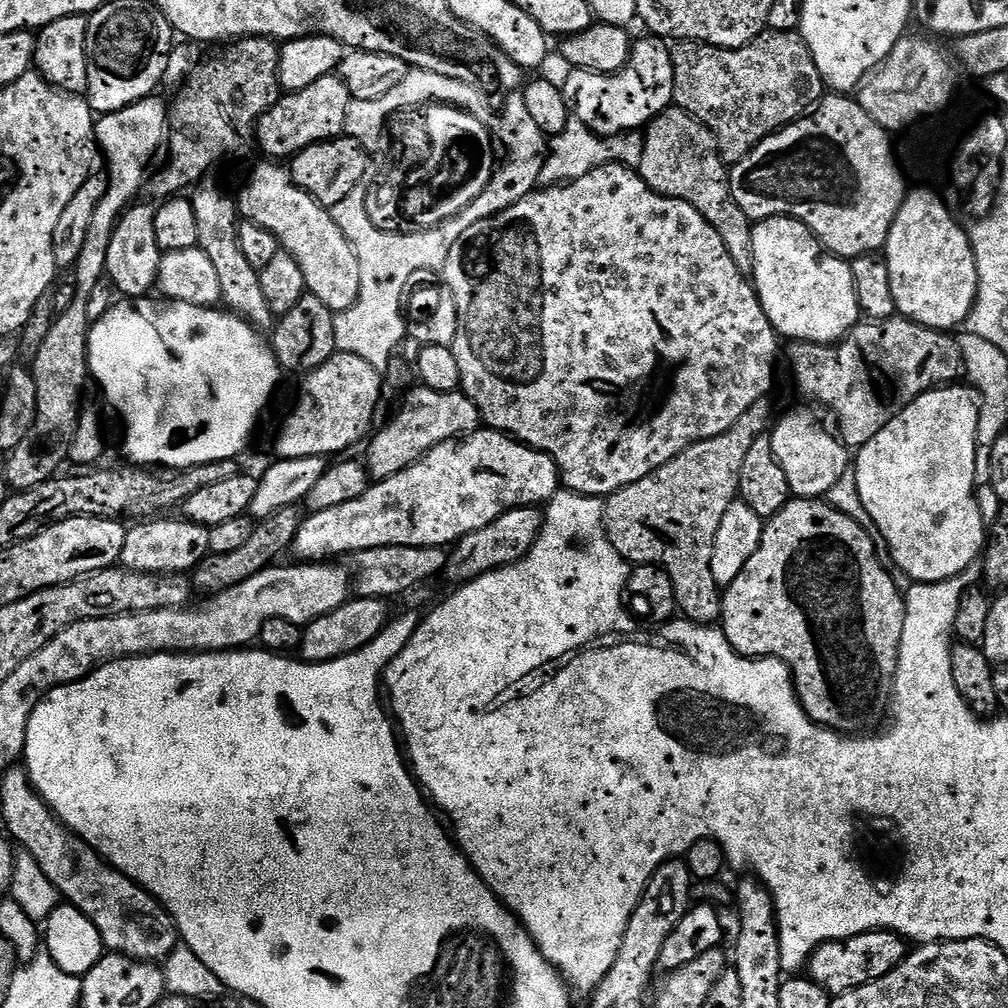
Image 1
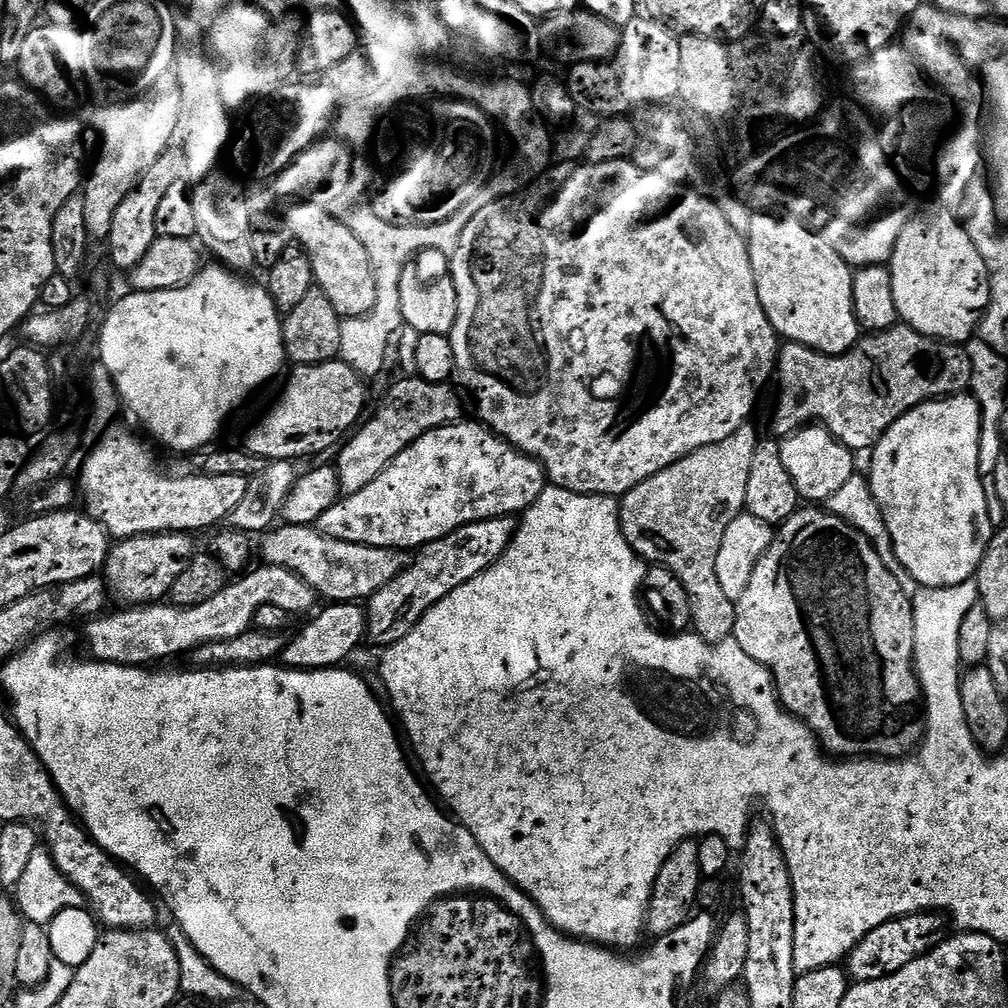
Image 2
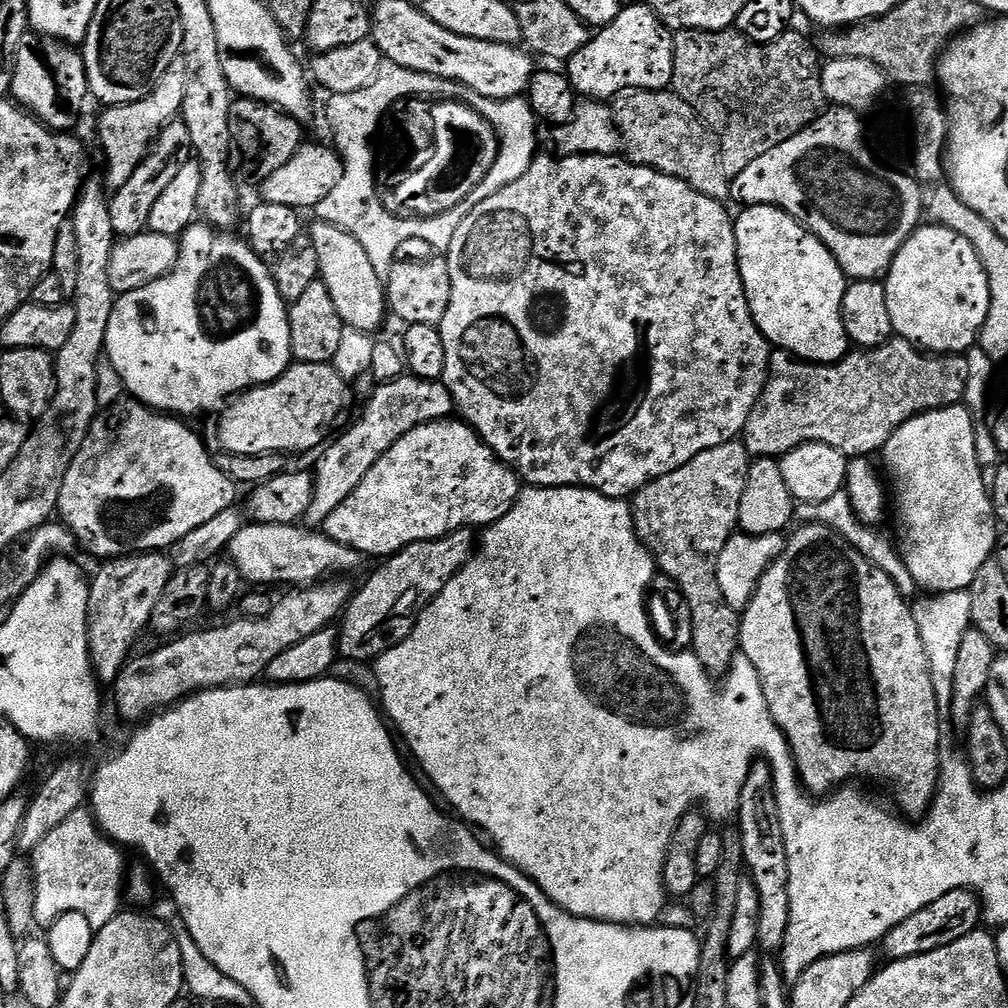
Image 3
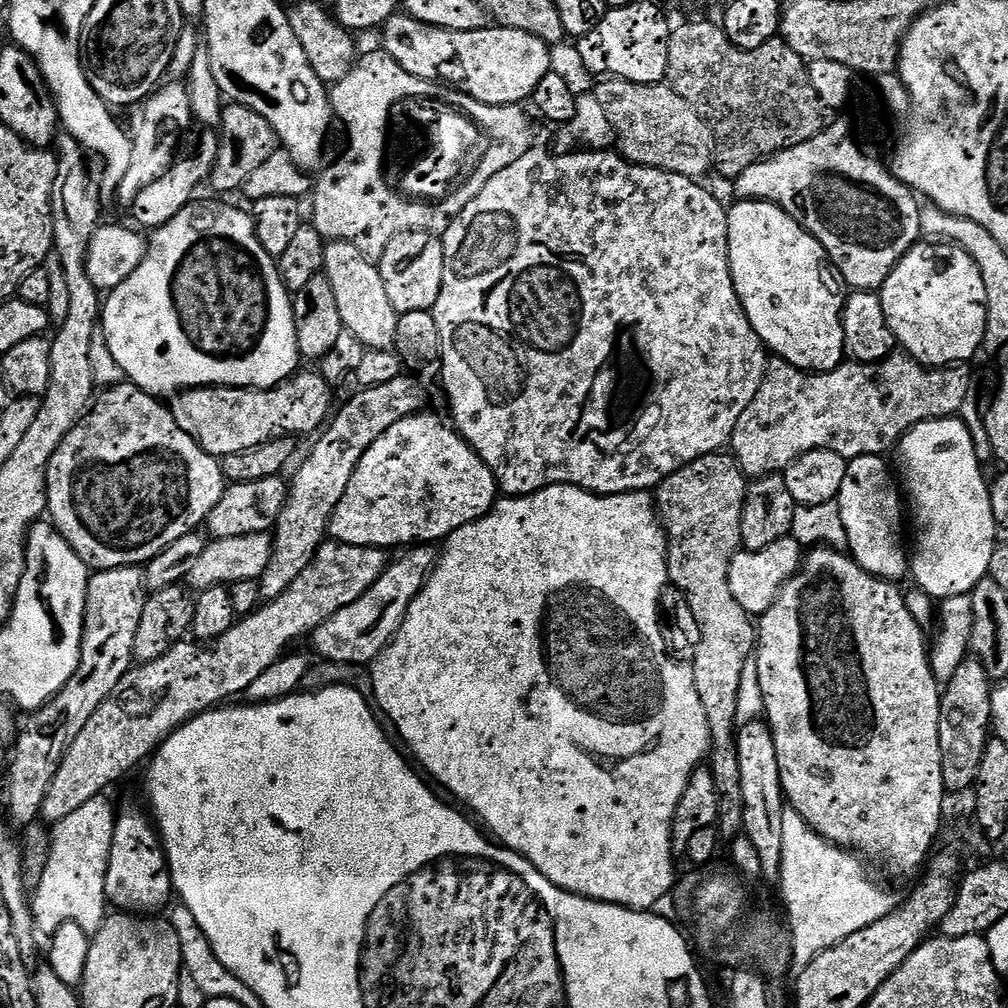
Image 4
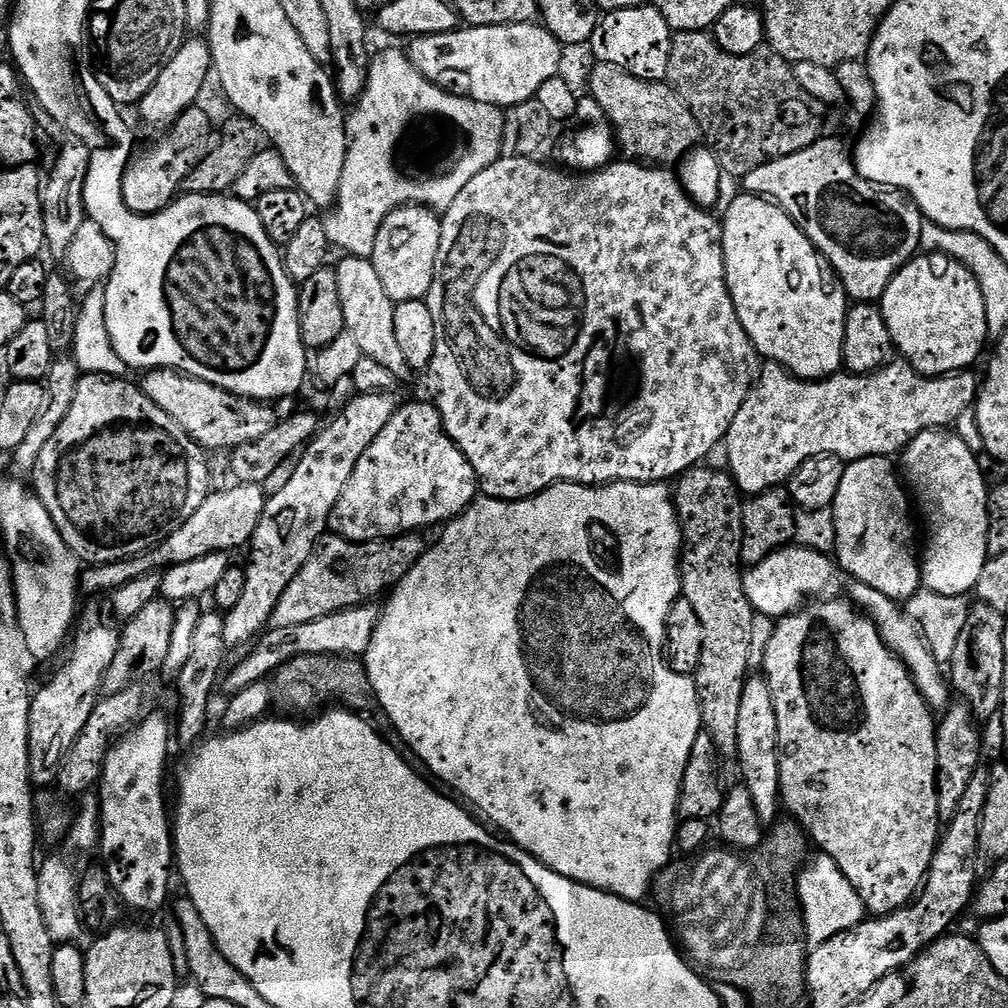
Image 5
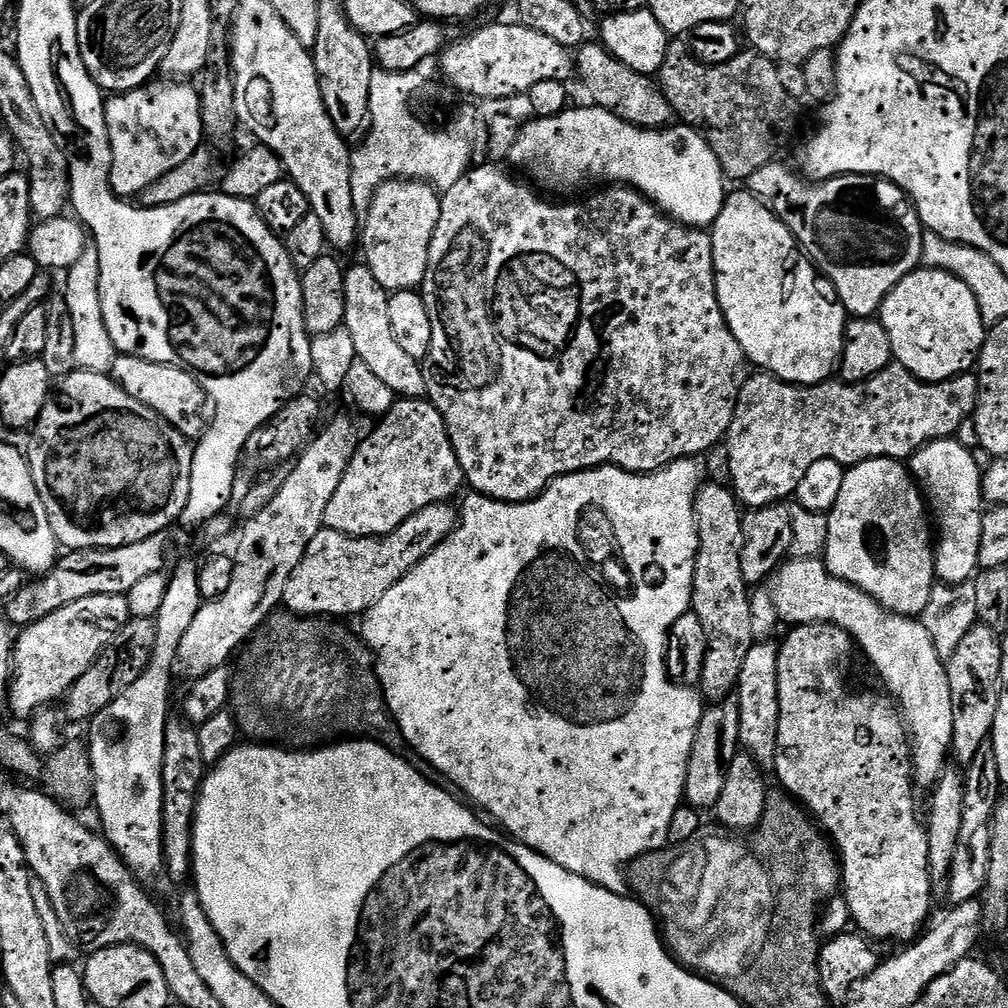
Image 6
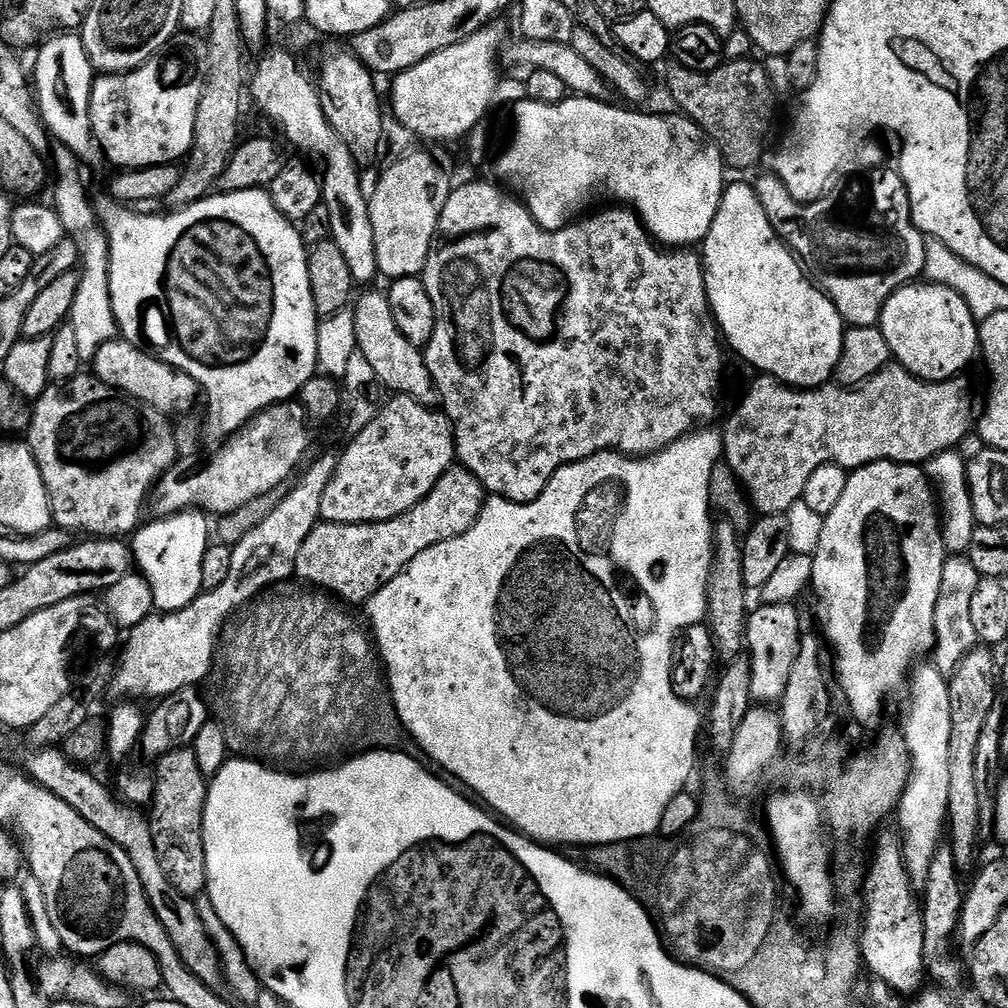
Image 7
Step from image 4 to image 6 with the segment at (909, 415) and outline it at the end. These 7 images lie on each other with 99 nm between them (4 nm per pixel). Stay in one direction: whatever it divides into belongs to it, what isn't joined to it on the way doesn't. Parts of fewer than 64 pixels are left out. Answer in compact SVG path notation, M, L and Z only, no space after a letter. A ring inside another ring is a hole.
M895 362L888 364L886 370L882 370L877 376L864 381L863 384L832 382L829 384L797 386L786 384L783 380L779 380L777 376L771 374L756 375L744 381L740 397L736 403L736 413L730 422L730 430L726 437L726 447L728 457L730 458L730 487L735 492L737 500L740 501L745 509L770 506L771 504L778 504L795 497L798 490L798 482L802 482L802 474L806 474L806 470L810 470L810 466L814 466L814 462L818 462L819 460L833 460L845 466L861 464L863 460L907 461L922 445L929 444L931 440L947 440L955 437L963 424L969 423L970 417L975 413L976 398L980 395L980 381L975 375L965 374L955 376L949 380L943 380L937 384L929 384L927 380L919 380L914 374L910 374L910 370L906 370L901 364Z

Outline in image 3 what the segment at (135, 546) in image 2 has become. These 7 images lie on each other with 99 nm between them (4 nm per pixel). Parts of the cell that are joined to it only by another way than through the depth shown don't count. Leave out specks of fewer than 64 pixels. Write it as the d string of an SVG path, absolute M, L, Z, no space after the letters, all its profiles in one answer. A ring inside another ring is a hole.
M163 551L137 552L134 556L122 556L118 560L109 560L99 565L100 573L91 577L88 590L88 651L94 665L97 681L115 682L120 676L120 669L128 663L133 655L132 647L143 628L147 629L152 622L154 606L170 582L174 565L172 558Z

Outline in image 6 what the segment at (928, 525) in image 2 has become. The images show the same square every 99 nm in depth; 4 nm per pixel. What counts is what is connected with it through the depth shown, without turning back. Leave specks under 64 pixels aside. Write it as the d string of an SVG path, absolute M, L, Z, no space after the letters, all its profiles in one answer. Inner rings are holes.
M959 439L931 440L924 444L910 458L910 471L913 480L920 485L921 493L930 509L938 539L934 544L936 553L936 575L946 584L967 584L980 568L978 546L982 542L982 518L986 511L982 464L975 460L973 449L962 446Z

